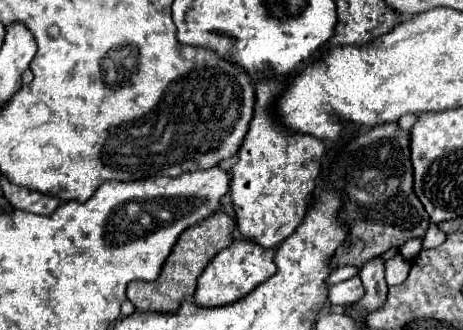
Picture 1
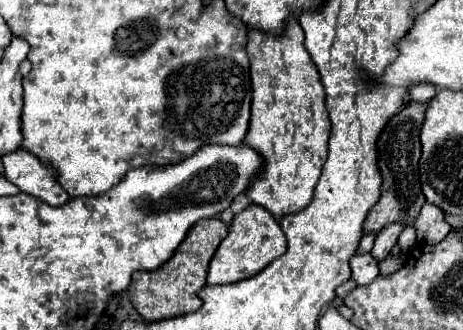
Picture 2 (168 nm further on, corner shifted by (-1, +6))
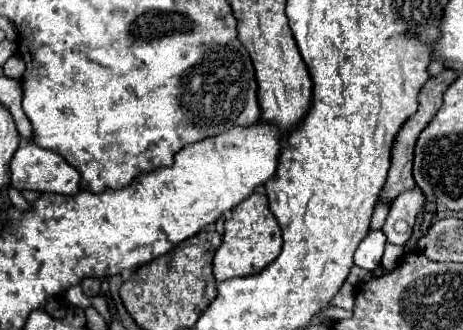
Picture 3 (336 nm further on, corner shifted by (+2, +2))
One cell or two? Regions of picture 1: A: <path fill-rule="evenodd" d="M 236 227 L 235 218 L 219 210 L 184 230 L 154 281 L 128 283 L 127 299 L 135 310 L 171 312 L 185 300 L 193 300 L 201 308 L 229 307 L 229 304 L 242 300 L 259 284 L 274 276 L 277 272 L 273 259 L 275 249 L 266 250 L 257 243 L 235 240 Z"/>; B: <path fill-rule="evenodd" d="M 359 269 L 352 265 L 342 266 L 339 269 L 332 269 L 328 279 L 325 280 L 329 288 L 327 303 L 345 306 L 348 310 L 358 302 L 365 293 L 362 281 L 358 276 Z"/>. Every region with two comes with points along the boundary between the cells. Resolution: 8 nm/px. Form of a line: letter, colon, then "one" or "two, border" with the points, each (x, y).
A: two, border (235, 240), (224, 247), (199, 274), (196, 279), (192, 299)
B: two, border (357, 275), (335, 283), (329, 289)

